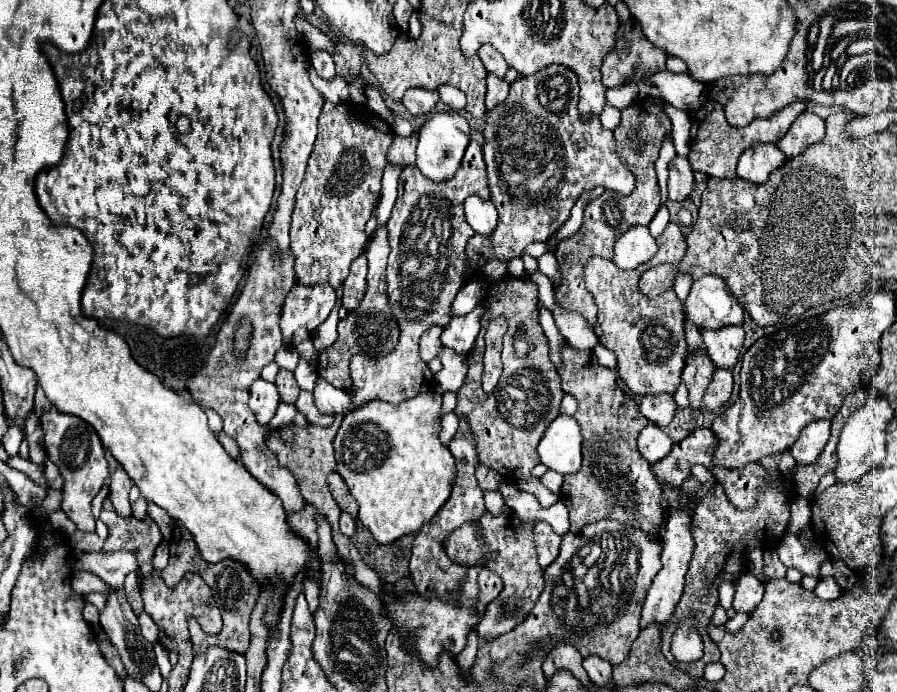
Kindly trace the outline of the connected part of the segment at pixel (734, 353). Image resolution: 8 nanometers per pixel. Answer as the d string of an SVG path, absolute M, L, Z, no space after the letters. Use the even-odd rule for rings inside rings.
M729 325L729 327L715 329L715 331L705 329L705 331L701 331L701 335L703 335L703 343L705 343L709 359L717 367L733 369L737 363L737 357L741 353L741 347L743 347L743 337L745 337L743 327Z

